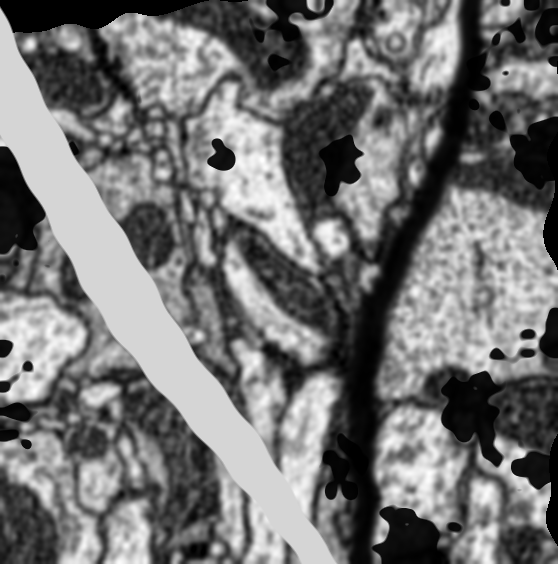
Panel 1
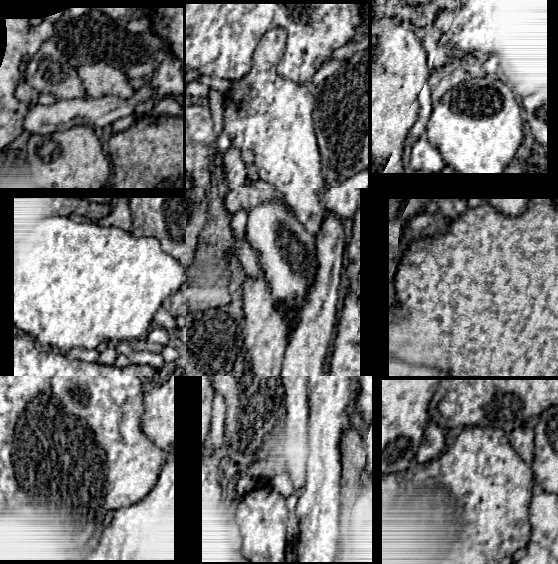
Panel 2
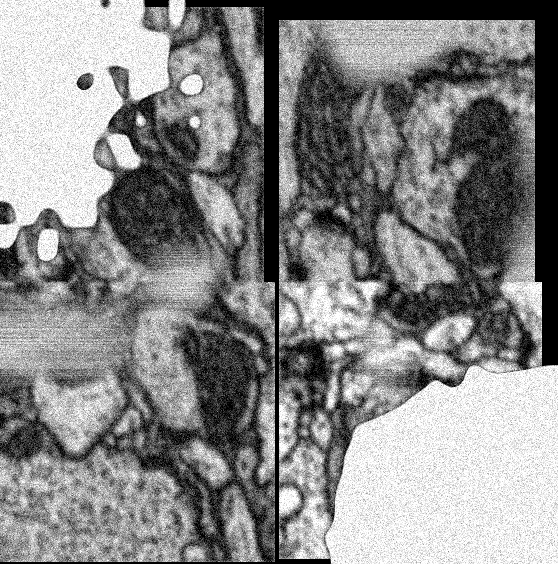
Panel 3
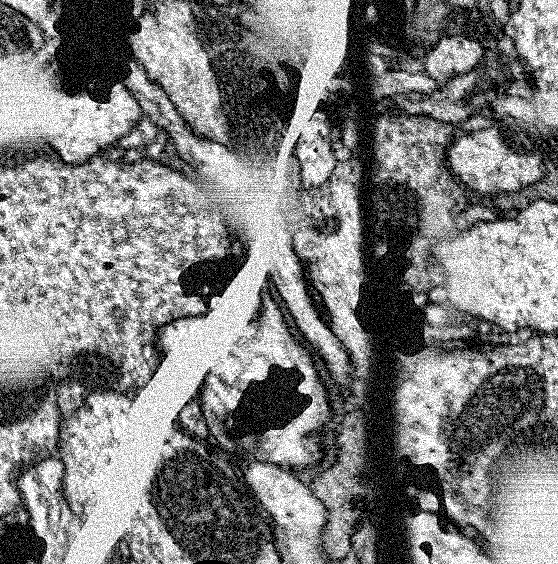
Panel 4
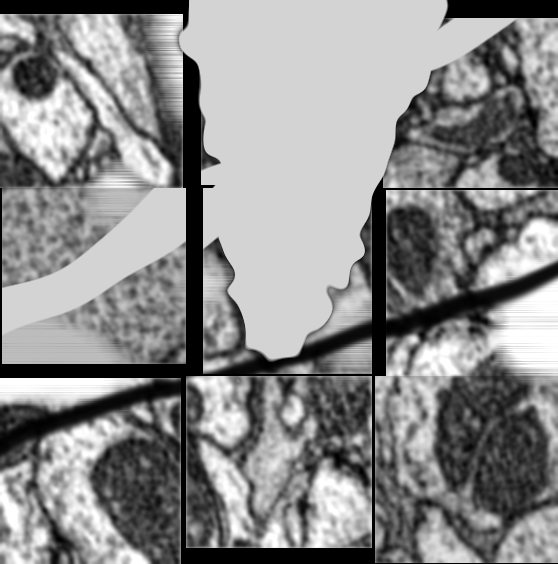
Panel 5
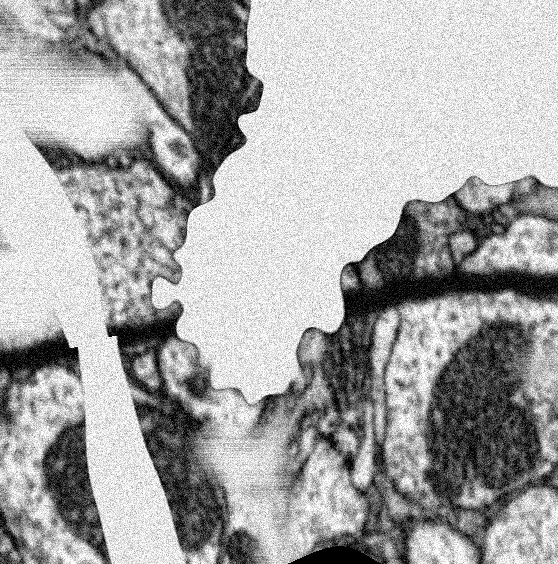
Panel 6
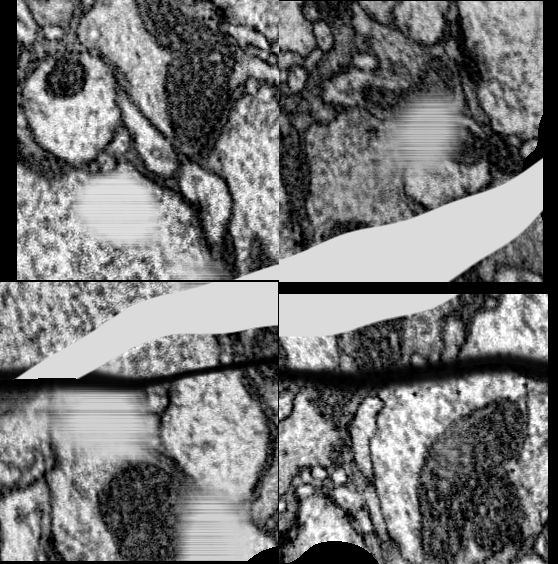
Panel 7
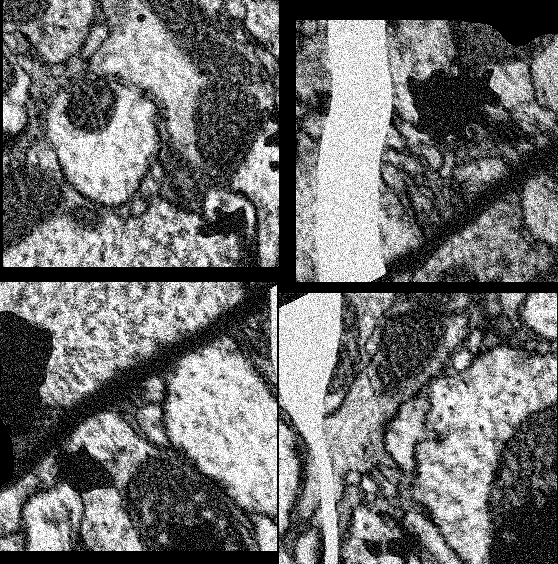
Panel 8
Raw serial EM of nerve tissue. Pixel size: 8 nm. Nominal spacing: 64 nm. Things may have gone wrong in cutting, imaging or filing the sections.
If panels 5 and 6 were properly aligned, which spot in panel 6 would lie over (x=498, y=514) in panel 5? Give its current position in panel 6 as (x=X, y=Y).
(x=494, y=491)

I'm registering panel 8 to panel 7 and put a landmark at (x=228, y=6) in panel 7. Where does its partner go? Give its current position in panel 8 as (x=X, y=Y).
(x=265, y=39)

